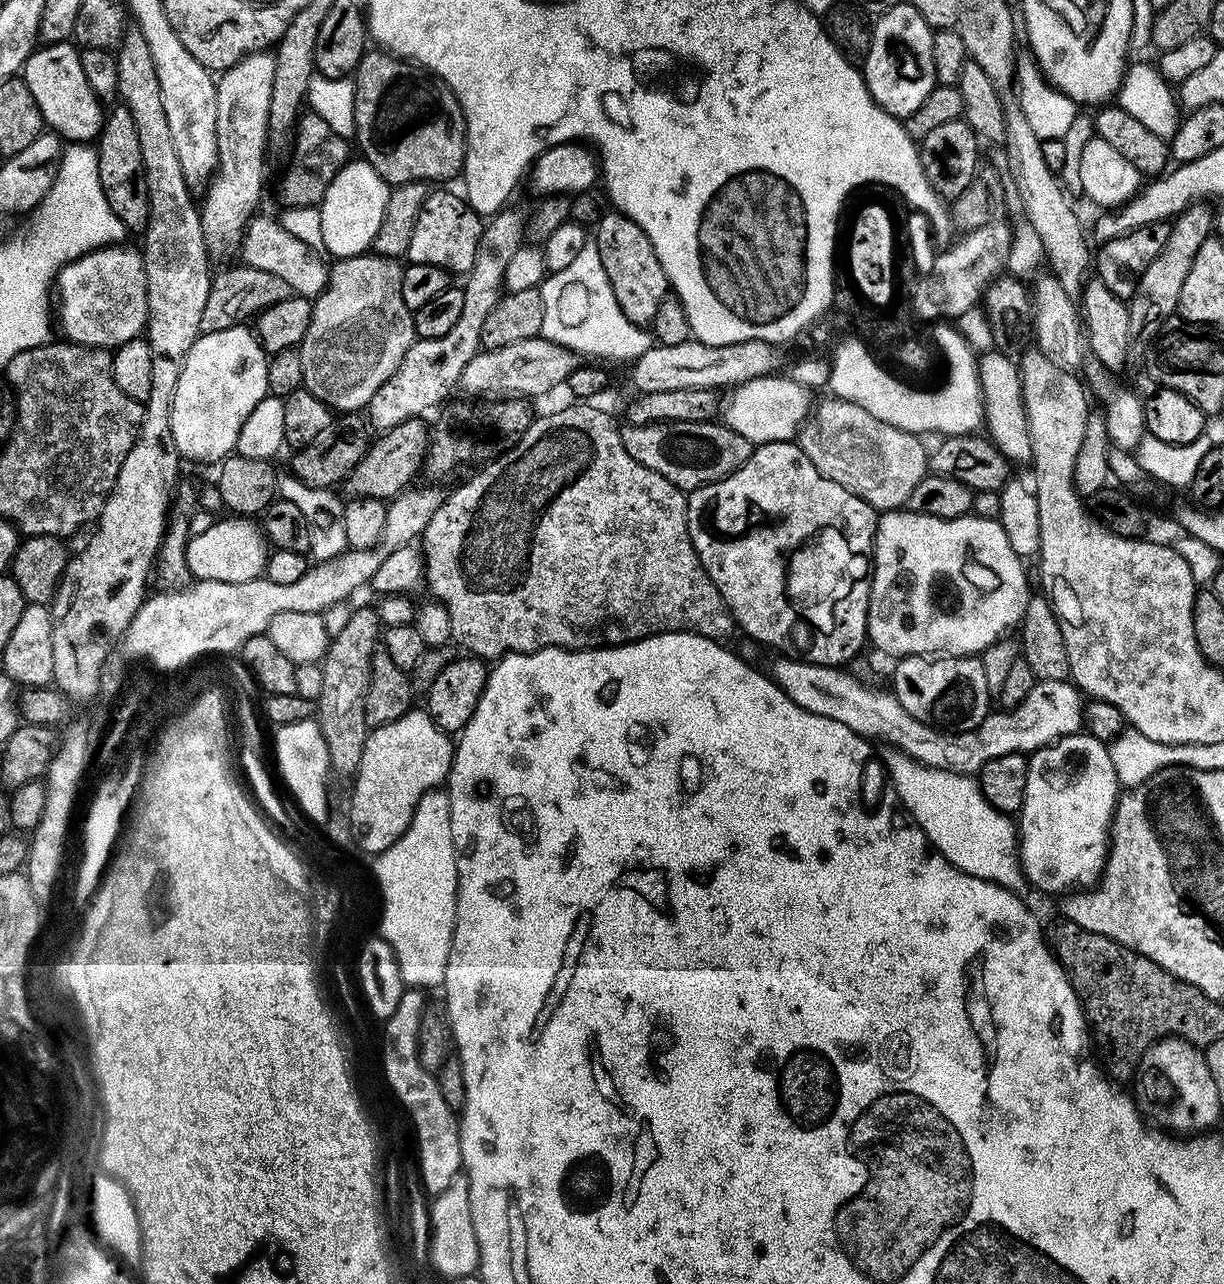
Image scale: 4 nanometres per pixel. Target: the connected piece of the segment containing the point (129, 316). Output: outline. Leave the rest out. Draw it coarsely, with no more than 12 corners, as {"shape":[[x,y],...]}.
{"shape":[[106,244],[57,272],[69,343],[115,350],[147,327],[147,276]]}

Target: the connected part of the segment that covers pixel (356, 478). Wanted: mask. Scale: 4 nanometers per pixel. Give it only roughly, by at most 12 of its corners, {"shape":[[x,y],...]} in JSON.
{"shape":[[423,419],[385,431],[347,473],[352,498],[391,501],[421,475]]}

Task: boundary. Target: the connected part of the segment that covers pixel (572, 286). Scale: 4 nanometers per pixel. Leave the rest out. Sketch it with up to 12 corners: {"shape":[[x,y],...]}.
{"shape":[[595,242],[539,285],[540,336],[635,362],[654,344],[614,298]]}

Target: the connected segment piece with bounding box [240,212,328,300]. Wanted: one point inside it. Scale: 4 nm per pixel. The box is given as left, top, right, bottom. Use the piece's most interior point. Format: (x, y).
(267, 245)

